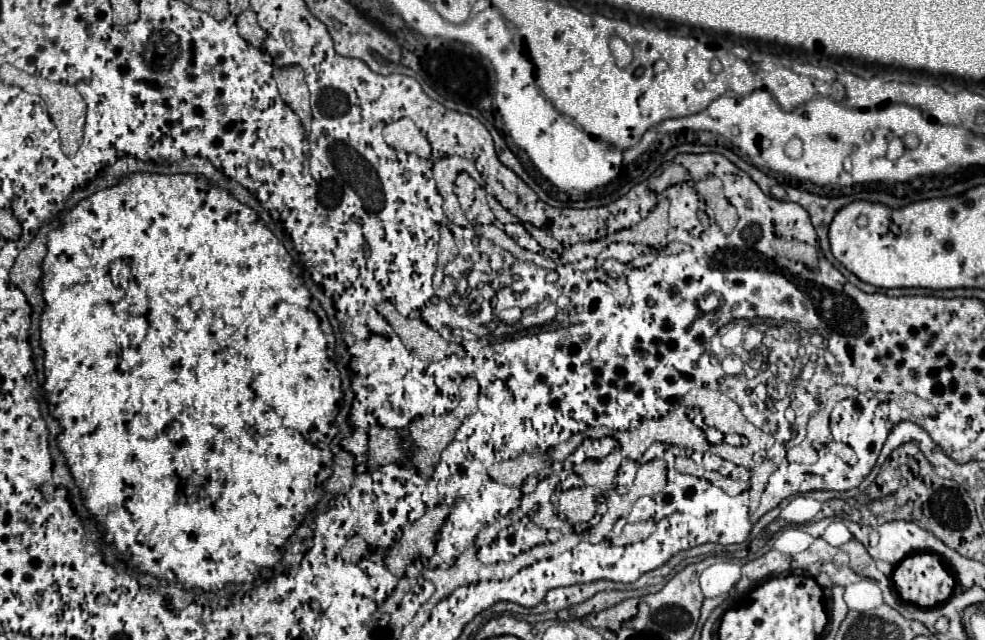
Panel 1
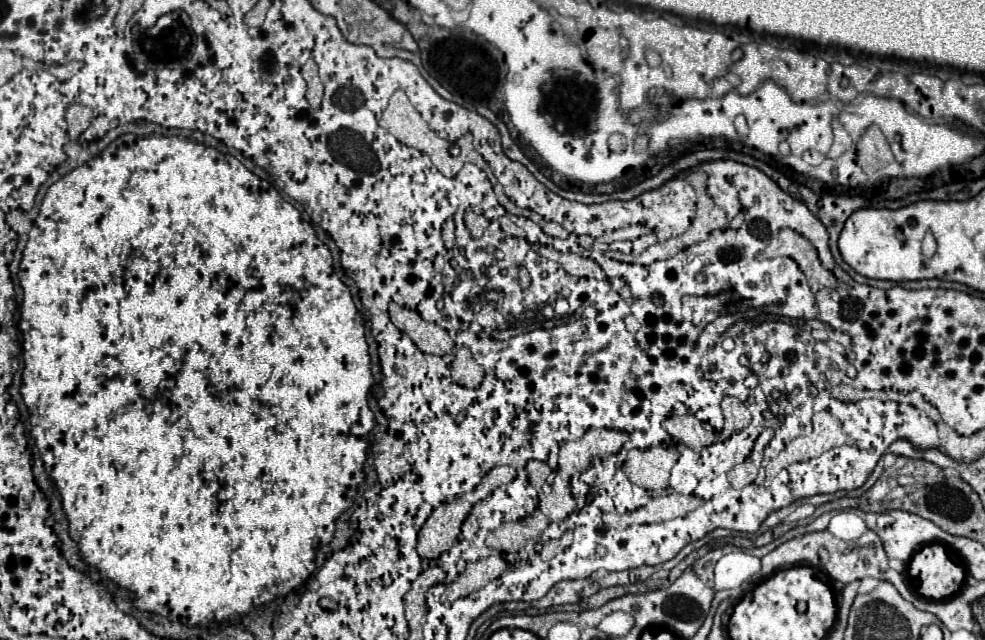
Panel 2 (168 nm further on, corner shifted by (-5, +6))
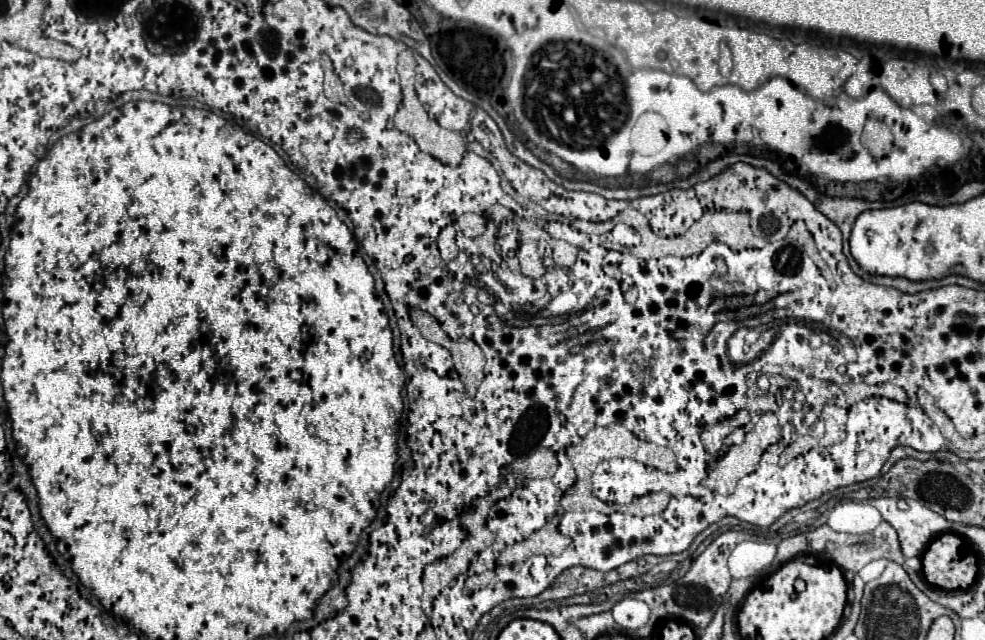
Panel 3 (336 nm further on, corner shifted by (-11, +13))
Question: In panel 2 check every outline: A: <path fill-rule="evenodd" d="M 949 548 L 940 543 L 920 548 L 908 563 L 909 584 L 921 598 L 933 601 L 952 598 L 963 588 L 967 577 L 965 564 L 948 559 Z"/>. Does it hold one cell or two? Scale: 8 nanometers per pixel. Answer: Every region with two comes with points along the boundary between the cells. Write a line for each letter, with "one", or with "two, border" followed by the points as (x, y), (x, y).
A: one

